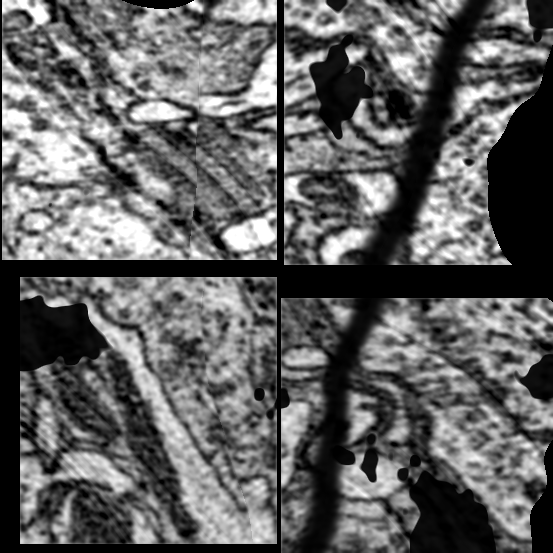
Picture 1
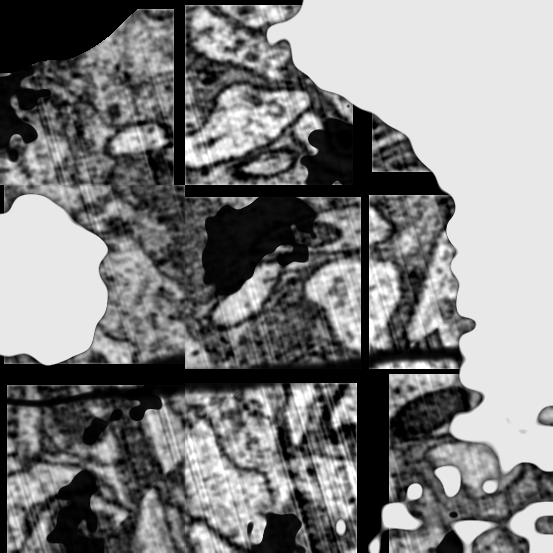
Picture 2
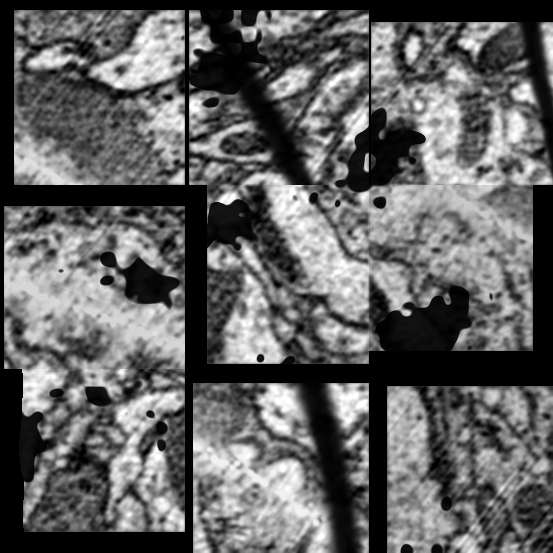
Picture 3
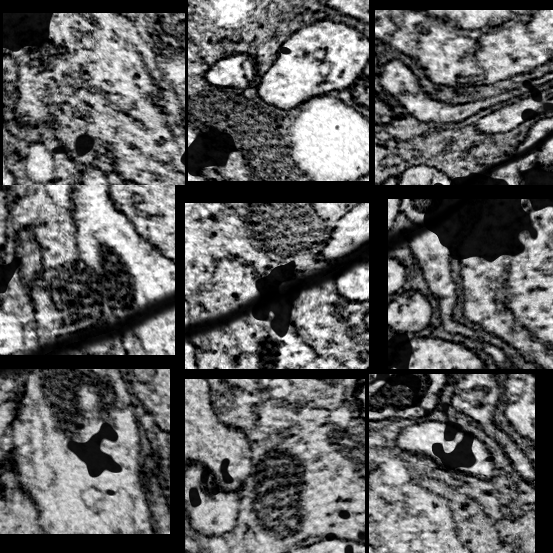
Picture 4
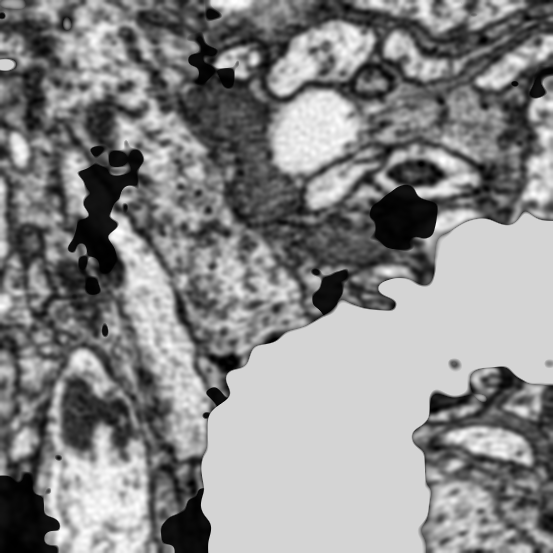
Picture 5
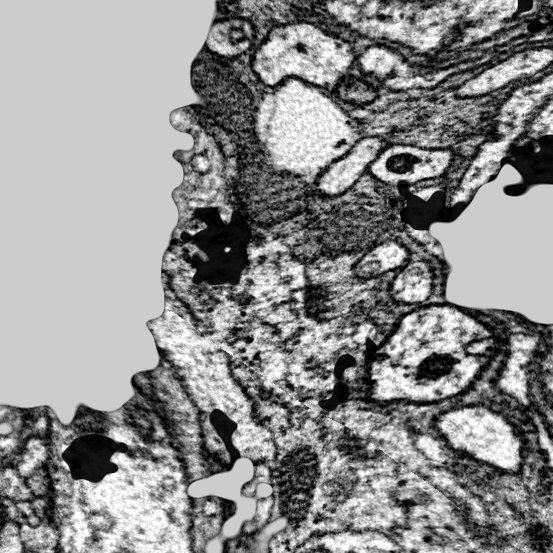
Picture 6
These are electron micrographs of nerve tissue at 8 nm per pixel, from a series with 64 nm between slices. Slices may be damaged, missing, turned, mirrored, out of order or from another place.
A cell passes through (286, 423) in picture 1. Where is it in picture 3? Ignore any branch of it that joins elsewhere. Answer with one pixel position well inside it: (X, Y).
(413, 46)

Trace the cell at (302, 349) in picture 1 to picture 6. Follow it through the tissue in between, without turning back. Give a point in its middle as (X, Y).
(388, 256)

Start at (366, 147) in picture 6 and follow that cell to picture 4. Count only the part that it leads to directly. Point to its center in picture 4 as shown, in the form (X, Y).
(361, 226)

